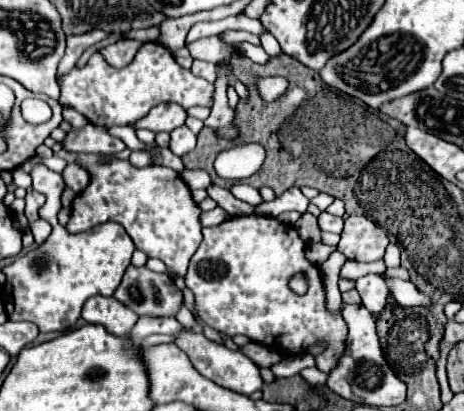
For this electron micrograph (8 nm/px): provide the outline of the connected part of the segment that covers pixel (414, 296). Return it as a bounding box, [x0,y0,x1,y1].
[381,273,433,307]

